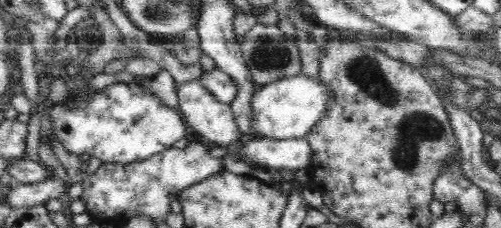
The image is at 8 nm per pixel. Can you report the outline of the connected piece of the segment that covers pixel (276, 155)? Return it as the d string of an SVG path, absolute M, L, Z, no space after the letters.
M306 137L290 140L268 140L258 138L251 140L239 151L239 159L252 161L254 166L264 169L309 169L312 157L311 147Z

